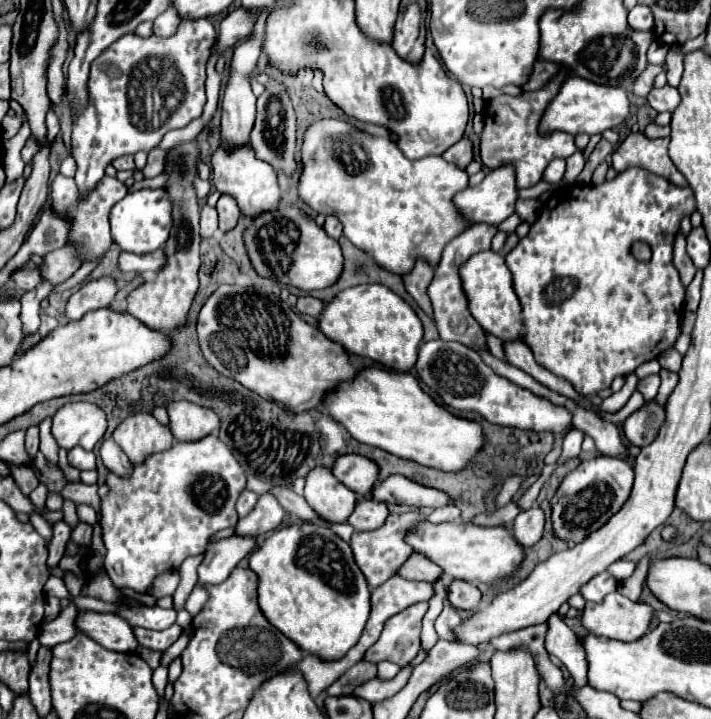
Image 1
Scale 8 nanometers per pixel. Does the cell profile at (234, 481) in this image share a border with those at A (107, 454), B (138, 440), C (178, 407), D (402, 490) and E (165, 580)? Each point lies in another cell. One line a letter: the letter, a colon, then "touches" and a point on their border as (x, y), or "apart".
A: touches (120, 474)
B: touches (155, 452)
C: touches (198, 438)
D: apart
E: touches (158, 576)

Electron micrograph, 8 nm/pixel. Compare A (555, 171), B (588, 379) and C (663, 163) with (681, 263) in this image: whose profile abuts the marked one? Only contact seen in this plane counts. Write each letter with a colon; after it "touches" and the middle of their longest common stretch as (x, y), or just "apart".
A: apart
B: touches (673, 261)
C: apart

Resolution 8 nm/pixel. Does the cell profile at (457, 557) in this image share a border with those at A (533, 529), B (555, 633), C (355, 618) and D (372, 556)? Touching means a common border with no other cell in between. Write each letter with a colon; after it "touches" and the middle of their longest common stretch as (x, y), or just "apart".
A: touches (516, 538)
B: apart
C: apart
D: touches (410, 534)

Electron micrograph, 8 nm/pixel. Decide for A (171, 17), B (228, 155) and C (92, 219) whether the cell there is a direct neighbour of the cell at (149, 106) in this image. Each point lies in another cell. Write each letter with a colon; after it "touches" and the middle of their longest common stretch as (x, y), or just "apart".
A: touches (172, 34)
B: apart
C: touches (90, 192)

